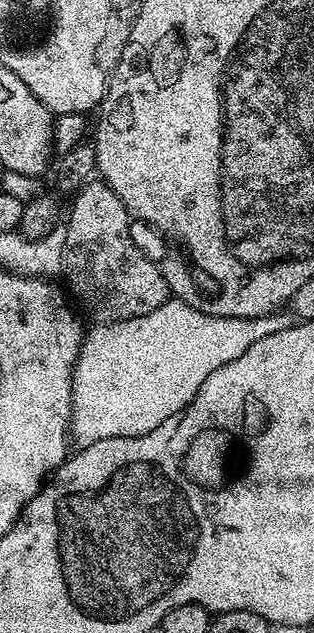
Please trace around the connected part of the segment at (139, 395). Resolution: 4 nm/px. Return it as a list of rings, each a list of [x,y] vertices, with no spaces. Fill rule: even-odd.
[[[173,297],[153,313],[95,325],[95,328],[90,328],[84,334],[78,361],[75,362],[70,438],[74,442],[76,439],[79,447],[87,447],[93,441],[109,440],[112,437],[149,434],[163,421],[183,411],[217,368],[241,357],[249,345],[253,345],[253,341],[261,341],[261,337],[269,337],[269,333],[277,333],[281,329],[293,328],[298,322],[290,313],[262,315],[256,319],[217,317]]]

